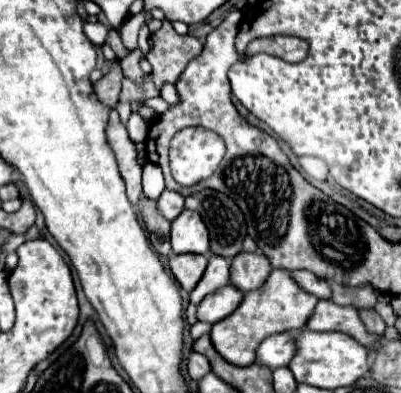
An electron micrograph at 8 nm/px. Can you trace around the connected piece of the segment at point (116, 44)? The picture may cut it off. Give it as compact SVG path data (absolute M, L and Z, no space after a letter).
M111 30L109 32L106 43L115 52L117 60L119 61L121 61L123 58L131 54L129 50L125 50L125 46L121 40L120 34L116 30Z

